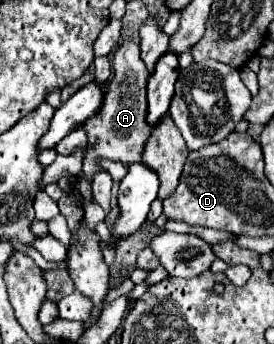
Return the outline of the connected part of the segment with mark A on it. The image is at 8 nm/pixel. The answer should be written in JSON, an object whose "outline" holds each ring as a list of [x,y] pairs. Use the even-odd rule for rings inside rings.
{"outline":[[[124,43],[124,45],[120,45],[120,47],[116,49],[116,53],[114,53],[114,59],[112,59],[112,71],[114,71],[114,75],[112,75],[112,79],[110,79],[110,83],[108,83],[106,103],[104,103],[102,111],[98,111],[98,115],[90,117],[90,119],[82,125],[84,131],[86,131],[86,135],[88,135],[88,143],[90,143],[88,149],[86,149],[86,153],[84,153],[84,163],[82,163],[82,175],[86,177],[88,183],[92,183],[92,177],[94,177],[96,173],[106,171],[106,169],[102,169],[102,165],[100,165],[102,159],[116,161],[116,163],[122,163],[122,165],[132,165],[132,163],[142,161],[142,153],[144,153],[144,147],[146,147],[146,139],[150,137],[150,131],[152,131],[152,127],[150,127],[150,123],[148,123],[148,119],[146,119],[146,115],[148,115],[146,83],[148,83],[150,73],[148,73],[146,65],[144,65],[142,59],[140,59],[140,47],[134,45],[134,43]]]}

